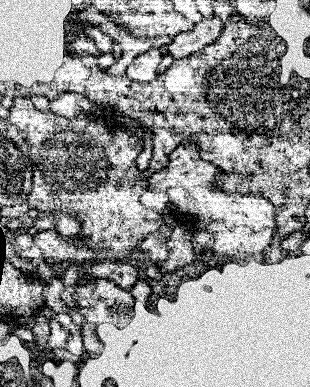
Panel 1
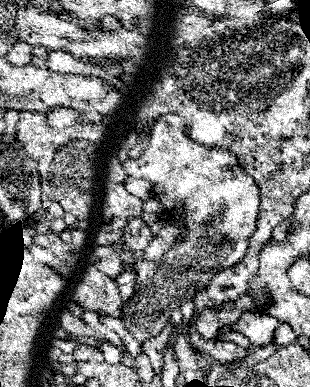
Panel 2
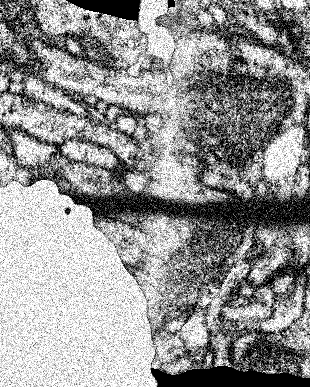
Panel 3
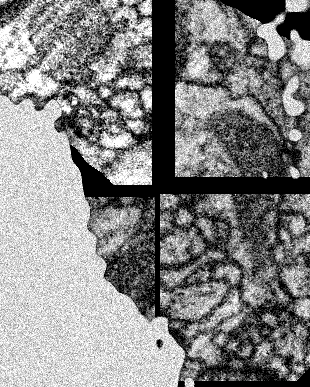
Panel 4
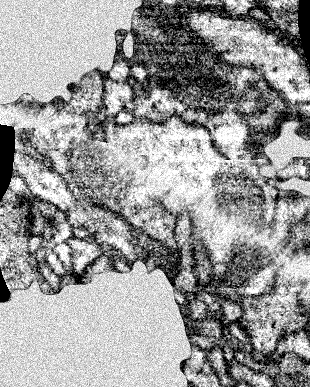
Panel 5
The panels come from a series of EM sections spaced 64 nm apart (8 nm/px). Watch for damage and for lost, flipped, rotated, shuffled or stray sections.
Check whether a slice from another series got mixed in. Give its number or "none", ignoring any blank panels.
none

